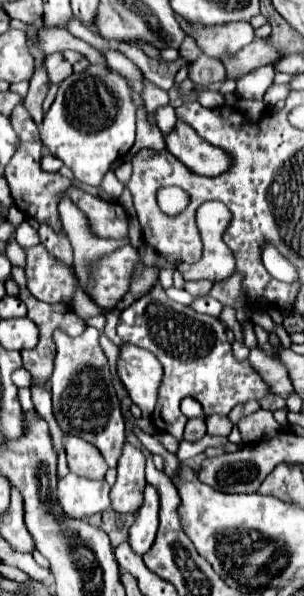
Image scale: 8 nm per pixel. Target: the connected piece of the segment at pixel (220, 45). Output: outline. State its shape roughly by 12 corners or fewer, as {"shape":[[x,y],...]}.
{"shape":[[179,22],[213,58],[235,56],[253,42],[249,22],[211,28]]}

